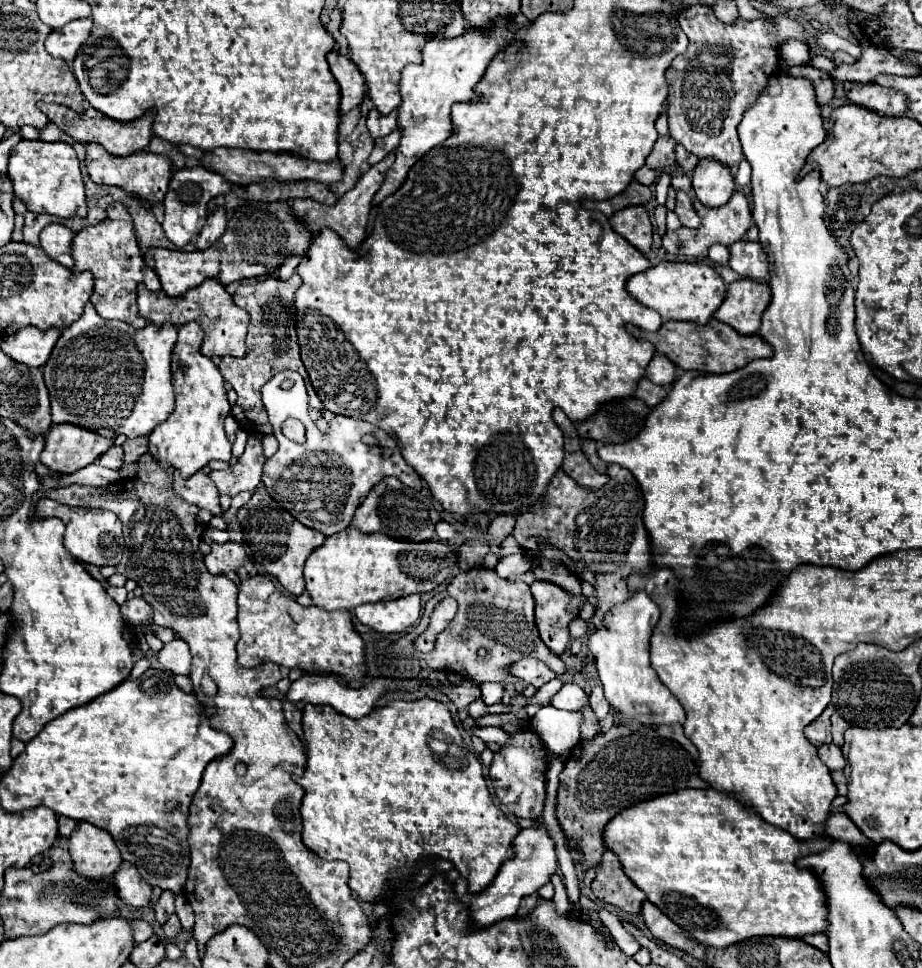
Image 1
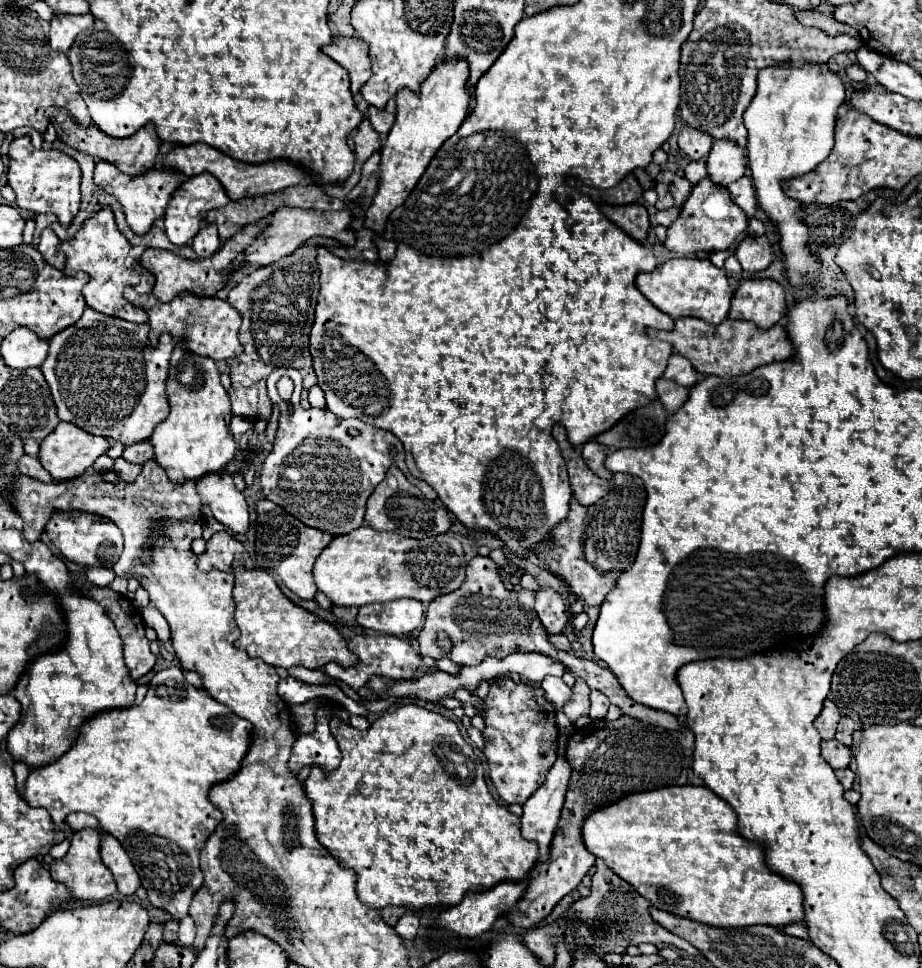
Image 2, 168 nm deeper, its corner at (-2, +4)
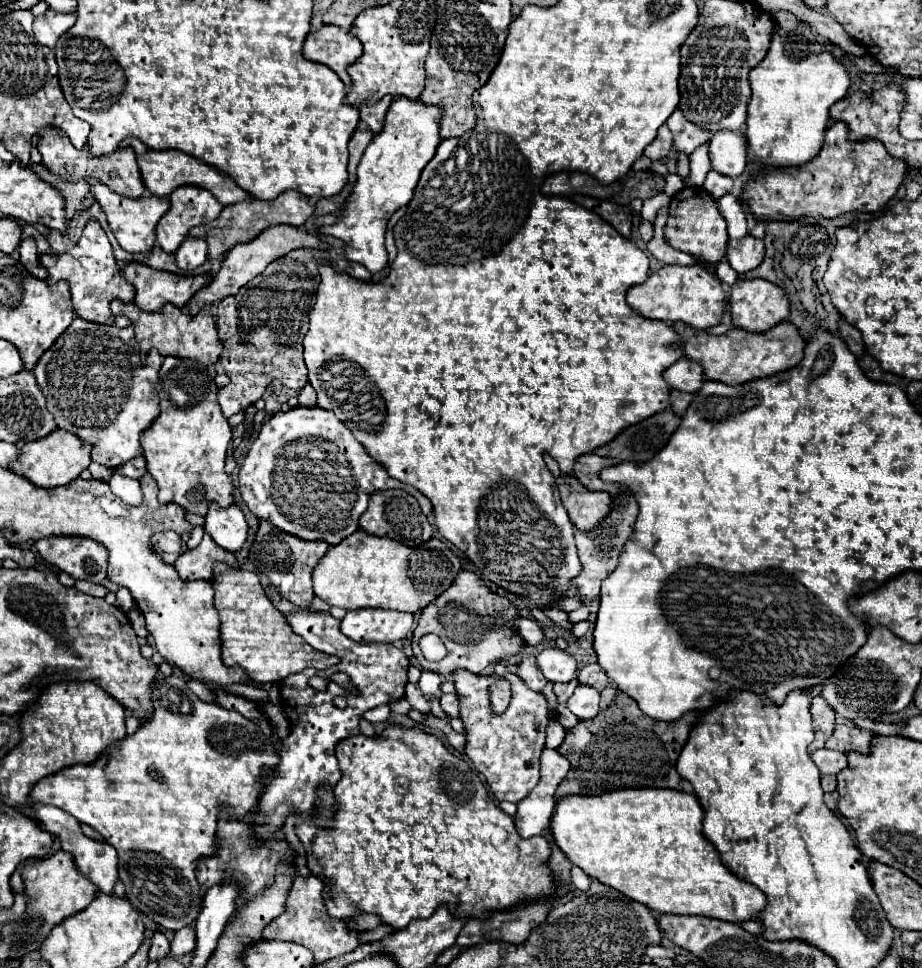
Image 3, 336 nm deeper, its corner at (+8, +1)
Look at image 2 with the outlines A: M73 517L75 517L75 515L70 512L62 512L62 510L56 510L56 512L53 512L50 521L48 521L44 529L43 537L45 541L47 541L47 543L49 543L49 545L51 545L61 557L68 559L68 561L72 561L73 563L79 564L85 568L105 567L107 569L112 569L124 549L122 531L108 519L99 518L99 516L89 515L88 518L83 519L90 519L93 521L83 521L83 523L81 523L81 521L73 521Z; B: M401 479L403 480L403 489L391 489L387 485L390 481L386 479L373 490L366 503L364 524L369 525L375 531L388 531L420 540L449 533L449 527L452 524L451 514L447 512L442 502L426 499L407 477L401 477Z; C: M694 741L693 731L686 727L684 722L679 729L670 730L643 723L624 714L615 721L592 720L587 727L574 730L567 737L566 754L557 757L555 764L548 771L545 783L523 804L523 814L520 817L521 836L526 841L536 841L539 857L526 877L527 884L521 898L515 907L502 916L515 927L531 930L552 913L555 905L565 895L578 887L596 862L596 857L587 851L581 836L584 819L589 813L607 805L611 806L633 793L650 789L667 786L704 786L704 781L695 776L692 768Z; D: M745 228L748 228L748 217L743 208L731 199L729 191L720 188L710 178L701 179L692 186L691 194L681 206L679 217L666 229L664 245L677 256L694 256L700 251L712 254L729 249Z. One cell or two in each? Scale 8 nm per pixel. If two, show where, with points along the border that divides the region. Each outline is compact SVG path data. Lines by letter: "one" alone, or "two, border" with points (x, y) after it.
A: one
B: one
C: two, border (566, 754), (565, 757), (571, 765), (566, 793), (551, 837), (548, 855), (538, 860)
D: one

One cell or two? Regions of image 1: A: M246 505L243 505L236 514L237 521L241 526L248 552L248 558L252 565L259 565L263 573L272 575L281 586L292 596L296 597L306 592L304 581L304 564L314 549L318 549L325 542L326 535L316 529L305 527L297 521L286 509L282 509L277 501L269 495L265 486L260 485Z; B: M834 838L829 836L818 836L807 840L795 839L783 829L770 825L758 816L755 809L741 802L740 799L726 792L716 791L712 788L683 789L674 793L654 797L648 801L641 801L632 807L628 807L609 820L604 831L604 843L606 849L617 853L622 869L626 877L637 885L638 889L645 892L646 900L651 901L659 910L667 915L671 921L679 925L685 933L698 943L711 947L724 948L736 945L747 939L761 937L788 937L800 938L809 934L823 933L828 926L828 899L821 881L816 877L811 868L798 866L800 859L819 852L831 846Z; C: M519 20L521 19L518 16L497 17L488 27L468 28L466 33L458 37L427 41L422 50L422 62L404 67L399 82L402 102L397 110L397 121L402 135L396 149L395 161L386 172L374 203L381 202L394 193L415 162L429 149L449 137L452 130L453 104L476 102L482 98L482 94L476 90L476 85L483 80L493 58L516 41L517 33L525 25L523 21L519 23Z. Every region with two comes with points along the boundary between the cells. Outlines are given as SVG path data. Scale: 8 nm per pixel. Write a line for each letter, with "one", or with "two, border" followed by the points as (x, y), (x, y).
A: one
B: one
C: one

